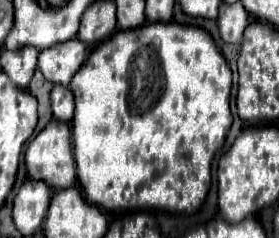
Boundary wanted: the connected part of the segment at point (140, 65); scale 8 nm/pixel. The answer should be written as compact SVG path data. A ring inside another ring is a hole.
M149 22L141 28L133 30L117 30L111 38L101 42L81 66L81 70L73 76L69 84L75 96L75 114L73 114L73 152L77 164L77 178L85 190L85 198L89 202L97 202L97 206L105 210L169 210L169 212L189 212L199 208L207 196L211 184L211 160L219 146L223 146L227 130L233 122L229 110L231 96L231 68L225 62L223 54L217 50L211 34L199 26L183 26L177 22Z

